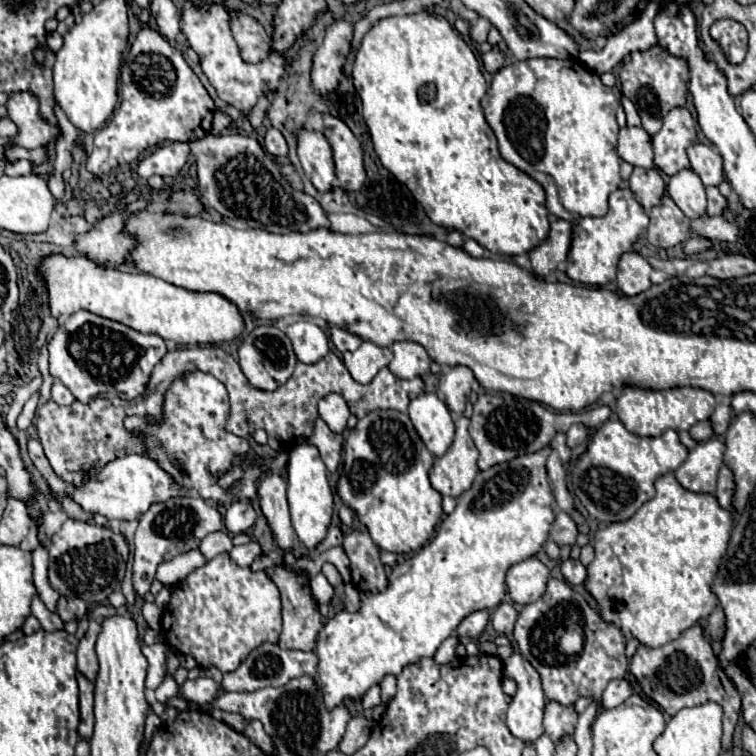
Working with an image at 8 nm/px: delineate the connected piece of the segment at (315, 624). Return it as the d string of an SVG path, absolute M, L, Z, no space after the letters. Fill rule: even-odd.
M283 565L273 567L271 579L281 591L281 601L283 601L283 611L285 611L285 621L283 621L283 631L279 637L279 647L283 649L295 649L295 651L313 651L315 649L315 637L319 629L323 627L323 617L319 613L319 605L311 595L309 587L309 577L303 571L293 571Z

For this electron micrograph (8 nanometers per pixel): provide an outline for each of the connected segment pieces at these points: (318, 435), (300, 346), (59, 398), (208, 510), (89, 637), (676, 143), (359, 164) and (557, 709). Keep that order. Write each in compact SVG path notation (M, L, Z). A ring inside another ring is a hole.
M317 419L315 421L315 433L307 439L307 443L315 445L321 453L321 459L325 463L325 467L333 473L341 461L341 445L343 445L343 437L333 433L325 421Z
M301 319L287 327L287 337L293 343L297 359L303 363L317 363L329 353L329 341L321 327L309 319Z
M55 381L55 383L53 383L51 399L53 399L55 403L59 403L59 405L71 405L71 403L75 401L73 393L71 393L71 391L61 383L61 381Z
M183 495L177 499L169 499L165 503L153 505L141 519L135 533L135 555L133 555L133 587L139 597L145 597L151 589L151 583L155 581L155 571L161 563L171 561L173 557L199 549L203 537L209 533L221 531L223 517L221 513L205 503L199 495Z
M91 619L89 629L77 647L77 671L83 677L87 677L89 681L95 681L97 669L99 669L99 661L97 661L97 653L95 653L95 643L97 643L99 631L101 631L101 625L95 619Z
M677 107L669 111L663 119L663 127L659 133L651 137L655 167L665 175L675 175L677 171L689 167L689 159L685 149L697 141L695 121L685 107Z
M323 115L323 121L325 121L323 135L327 137L333 149L333 161L335 161L339 187L345 191L359 191L365 183L363 149L359 139L351 133L351 129L341 119Z
M547 701L543 727L545 727L545 735L549 735L553 741L557 741L565 733L573 733L575 721L577 721L577 713L573 707L563 707L557 701Z

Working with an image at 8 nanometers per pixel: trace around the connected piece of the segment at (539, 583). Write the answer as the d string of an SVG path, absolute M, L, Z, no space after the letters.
M529 557L507 571L505 583L511 599L515 603L527 605L537 601L545 593L547 579L549 579L549 569L537 557Z

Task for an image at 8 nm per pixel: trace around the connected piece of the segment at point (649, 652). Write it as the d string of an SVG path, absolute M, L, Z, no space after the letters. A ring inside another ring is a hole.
M695 623L685 633L681 633L679 639L665 643L657 649L639 645L637 653L629 661L629 673L633 673L641 693L669 717L673 717L685 707L697 707L709 701L719 703L723 707L721 747L723 747L723 753L731 749L733 731L741 715L741 695L737 693L733 681L729 681L729 677L721 669L719 659L715 657L711 643L707 641L703 627L699 623Z

